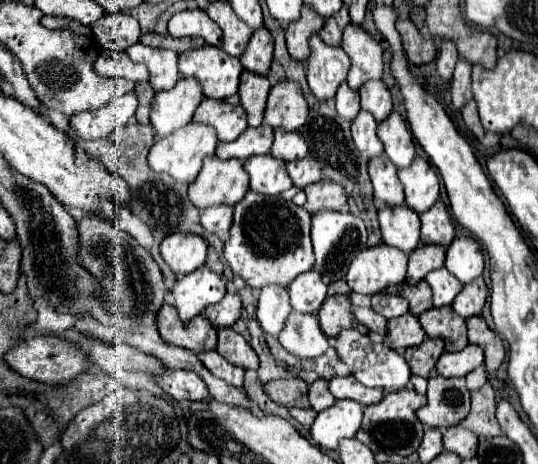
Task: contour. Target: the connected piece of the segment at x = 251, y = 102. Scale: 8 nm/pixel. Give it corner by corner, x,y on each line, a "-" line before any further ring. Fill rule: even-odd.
242,71
240,75
240,103
248,113
248,125
258,127
262,123
270,81
266,75

